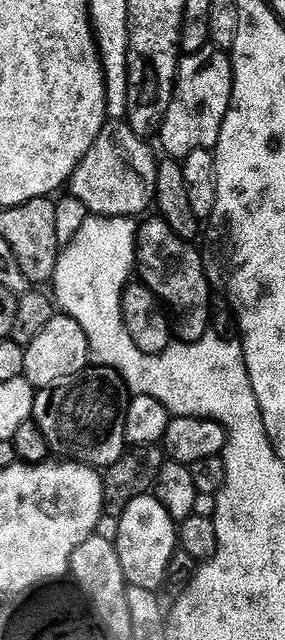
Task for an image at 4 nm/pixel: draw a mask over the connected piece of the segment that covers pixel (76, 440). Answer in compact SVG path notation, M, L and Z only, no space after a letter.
M91 366L66 387L36 391L33 421L47 439L50 451L59 455L56 457L108 470L129 448L125 438L125 418L129 414L132 395L121 374L112 368Z

